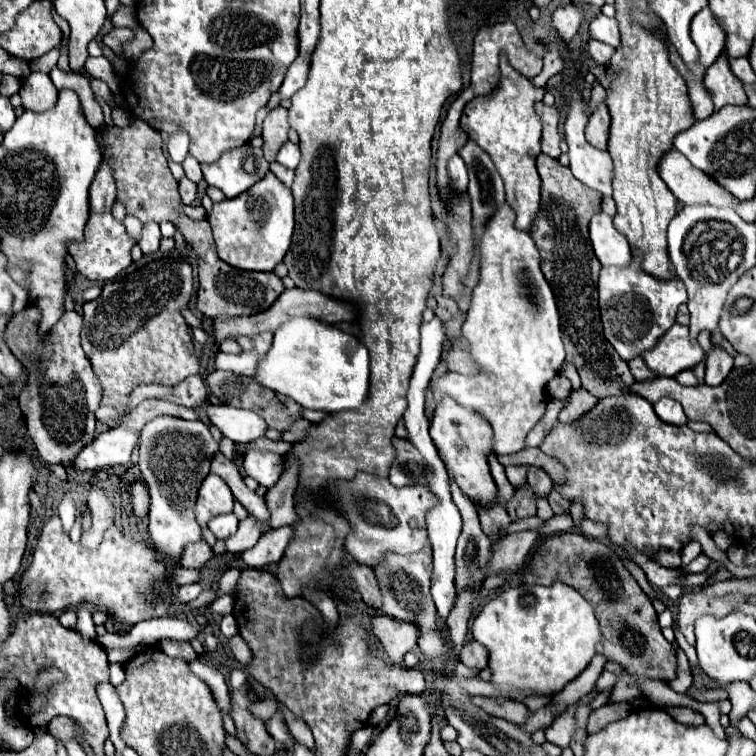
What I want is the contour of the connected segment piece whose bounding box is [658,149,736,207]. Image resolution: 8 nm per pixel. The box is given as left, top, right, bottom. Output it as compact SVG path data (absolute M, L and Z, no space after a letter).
M676 149L668 151L658 167L660 177L672 189L672 193L682 201L684 205L736 205L734 197L716 185L708 173L696 169L684 155L680 155Z

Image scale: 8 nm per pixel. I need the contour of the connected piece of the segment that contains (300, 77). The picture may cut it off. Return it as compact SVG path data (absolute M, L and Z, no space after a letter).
M298 55L298 59L292 61L292 65L288 67L288 73L284 77L284 83L280 85L282 99L290 99L298 89L302 89L302 85L306 83L306 77L308 77L308 69L310 69L310 61L304 61L304 57Z

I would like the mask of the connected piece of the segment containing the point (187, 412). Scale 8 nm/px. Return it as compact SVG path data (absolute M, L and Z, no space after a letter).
M146 399L142 401L132 413L128 413L120 425L128 425L132 429L142 429L148 421L152 421L154 417L158 415L172 415L172 417L180 417L185 420L199 420L198 415L194 413L194 409L188 409L188 407L180 407L180 405L174 405L170 401L160 401L160 399Z

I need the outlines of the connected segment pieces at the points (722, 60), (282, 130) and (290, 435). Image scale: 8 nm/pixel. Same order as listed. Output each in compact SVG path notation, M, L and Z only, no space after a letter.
M722 53L708 73L704 75L704 85L714 101L714 109L724 105L746 105L746 93L742 81L728 69L728 57Z
M276 107L268 113L262 125L262 151L266 161L274 161L278 149L288 141L288 111L284 107Z
M300 419L300 421L294 421L292 427L288 431L282 433L282 441L288 441L288 443L296 443L296 441L302 441L306 437L306 429L310 427L312 423L306 421L306 419Z

